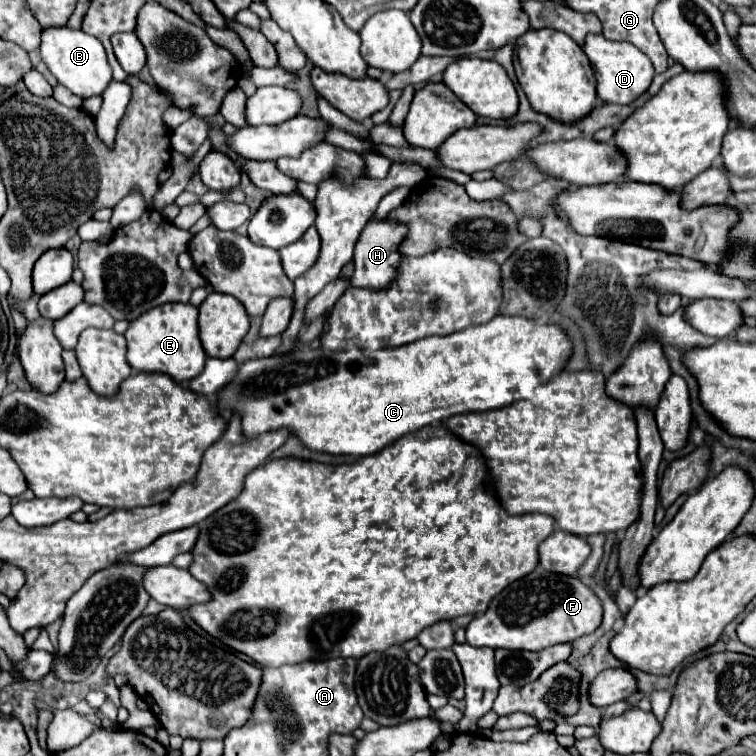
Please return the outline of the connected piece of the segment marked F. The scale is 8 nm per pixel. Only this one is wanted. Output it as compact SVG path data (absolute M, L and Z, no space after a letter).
M540 567L528 573L526 577L508 585L500 595L490 601L490 607L480 617L476 615L466 627L466 643L474 647L490 649L510 649L510 651L542 651L556 643L572 643L574 639L594 633L602 623L602 605L600 599L580 581L568 575L548 573Z

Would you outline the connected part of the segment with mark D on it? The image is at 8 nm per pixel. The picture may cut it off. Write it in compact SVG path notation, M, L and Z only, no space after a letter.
M588 35L584 53L588 55L592 67L594 67L594 77L596 77L596 87L598 87L598 99L604 103L616 103L616 105L628 105L636 101L642 93L648 91L652 77L654 77L654 67L646 55L626 43L626 41L608 41L604 35Z

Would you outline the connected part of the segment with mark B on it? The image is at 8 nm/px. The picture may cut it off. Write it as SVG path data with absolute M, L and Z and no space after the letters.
M70 27L42 29L40 55L42 61L48 65L48 69L52 71L52 75L58 79L58 83L68 87L74 95L82 99L92 95L102 95L106 85L112 81L112 71L106 61L102 43L92 35L86 35L82 29L70 29Z

